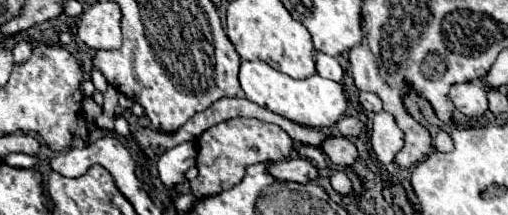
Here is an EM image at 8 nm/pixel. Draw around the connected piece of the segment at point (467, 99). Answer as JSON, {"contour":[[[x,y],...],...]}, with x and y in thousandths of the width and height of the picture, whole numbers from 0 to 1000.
{"contour":[[[906,386],[890,395],[886,460],[902,516],[909,516],[921,544],[941,544],[961,516],[961,460],[957,414],[937,386]]]}

